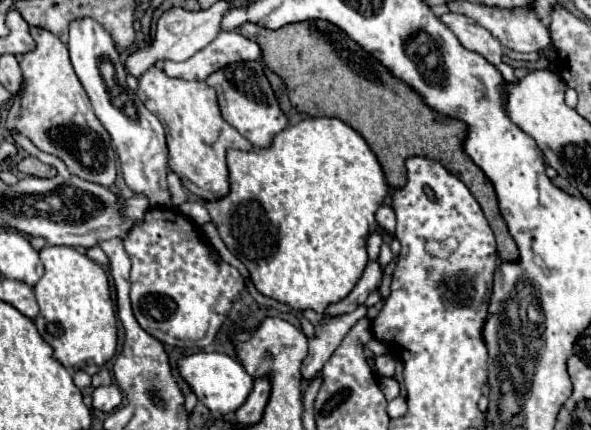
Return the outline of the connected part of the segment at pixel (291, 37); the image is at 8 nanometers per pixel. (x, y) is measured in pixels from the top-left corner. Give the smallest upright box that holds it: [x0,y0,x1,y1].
[239,21,519,261]

